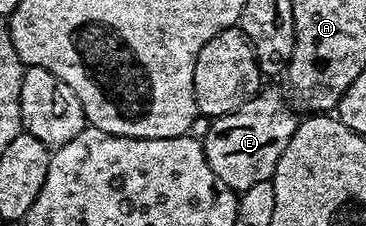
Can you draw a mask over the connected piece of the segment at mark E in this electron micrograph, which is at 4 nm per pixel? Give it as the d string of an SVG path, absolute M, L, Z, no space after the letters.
M265 87L236 111L215 117L203 135L203 148L208 164L218 180L241 194L259 182L271 181L280 154L284 152L298 125L297 113L291 103L276 88Z

